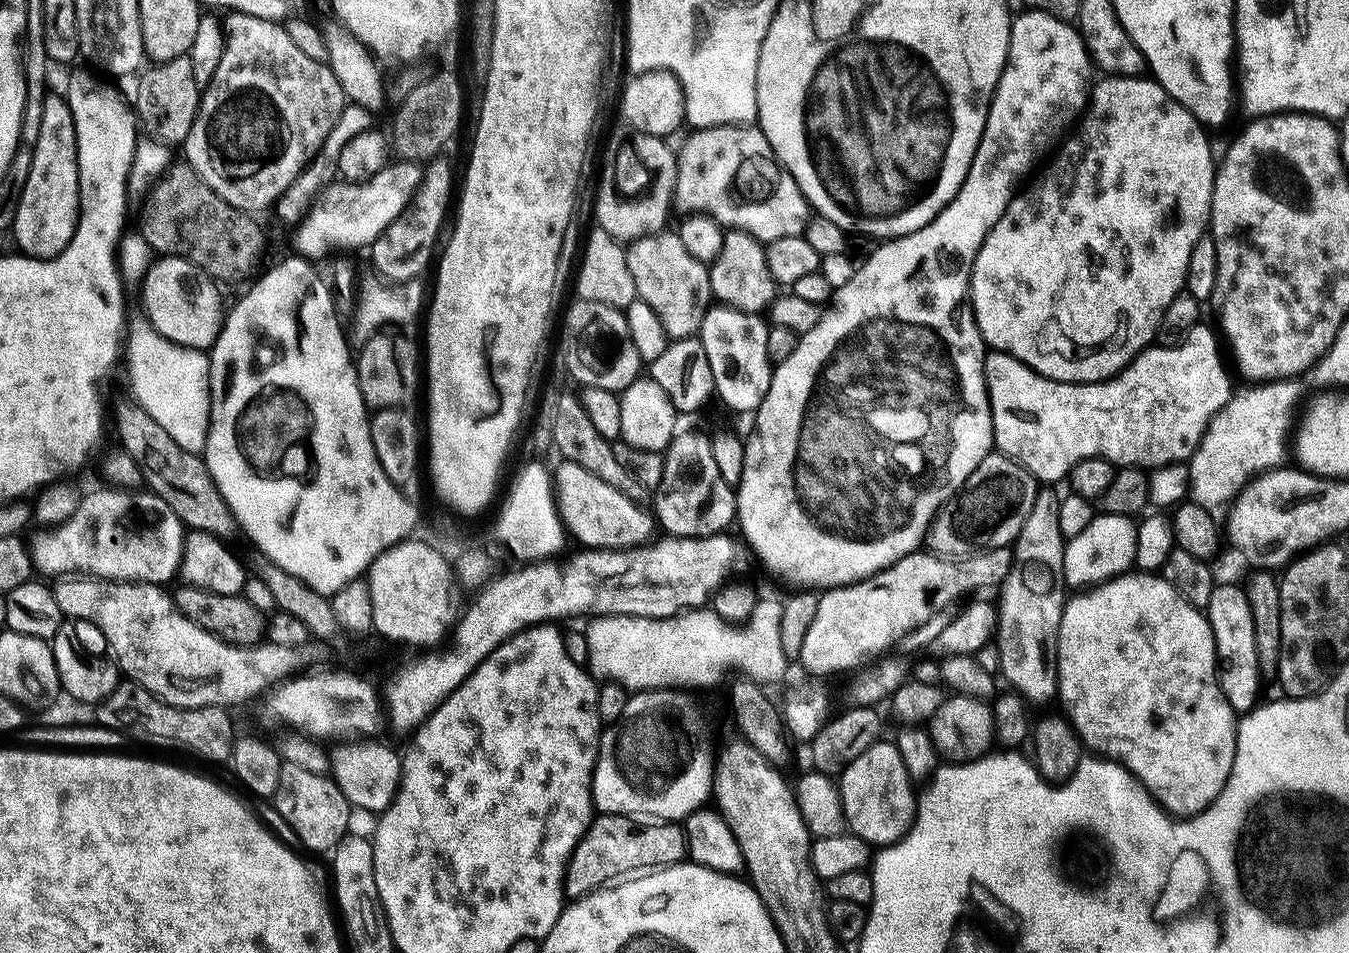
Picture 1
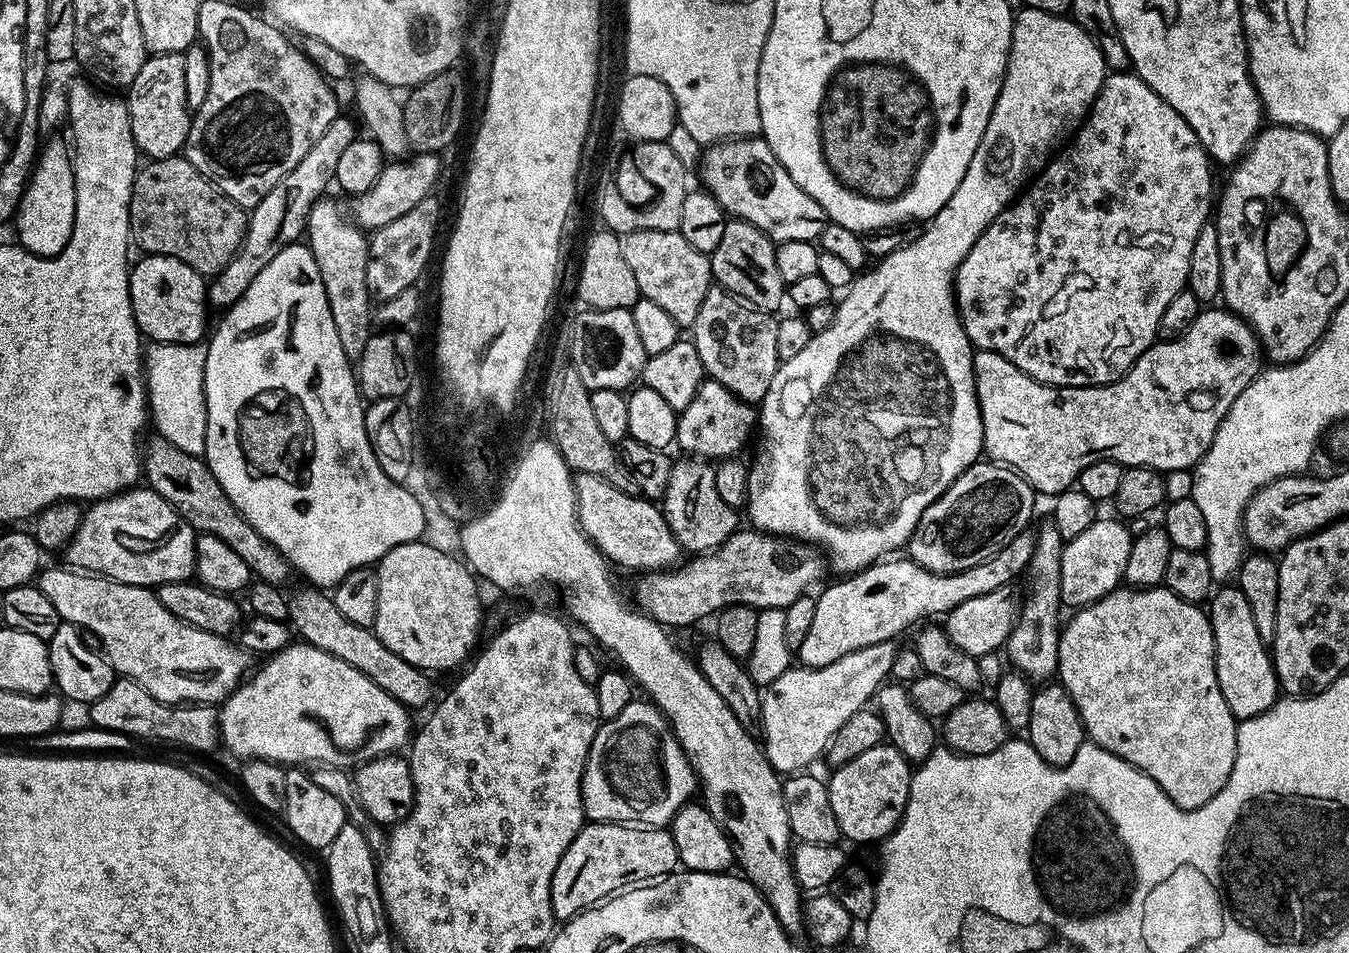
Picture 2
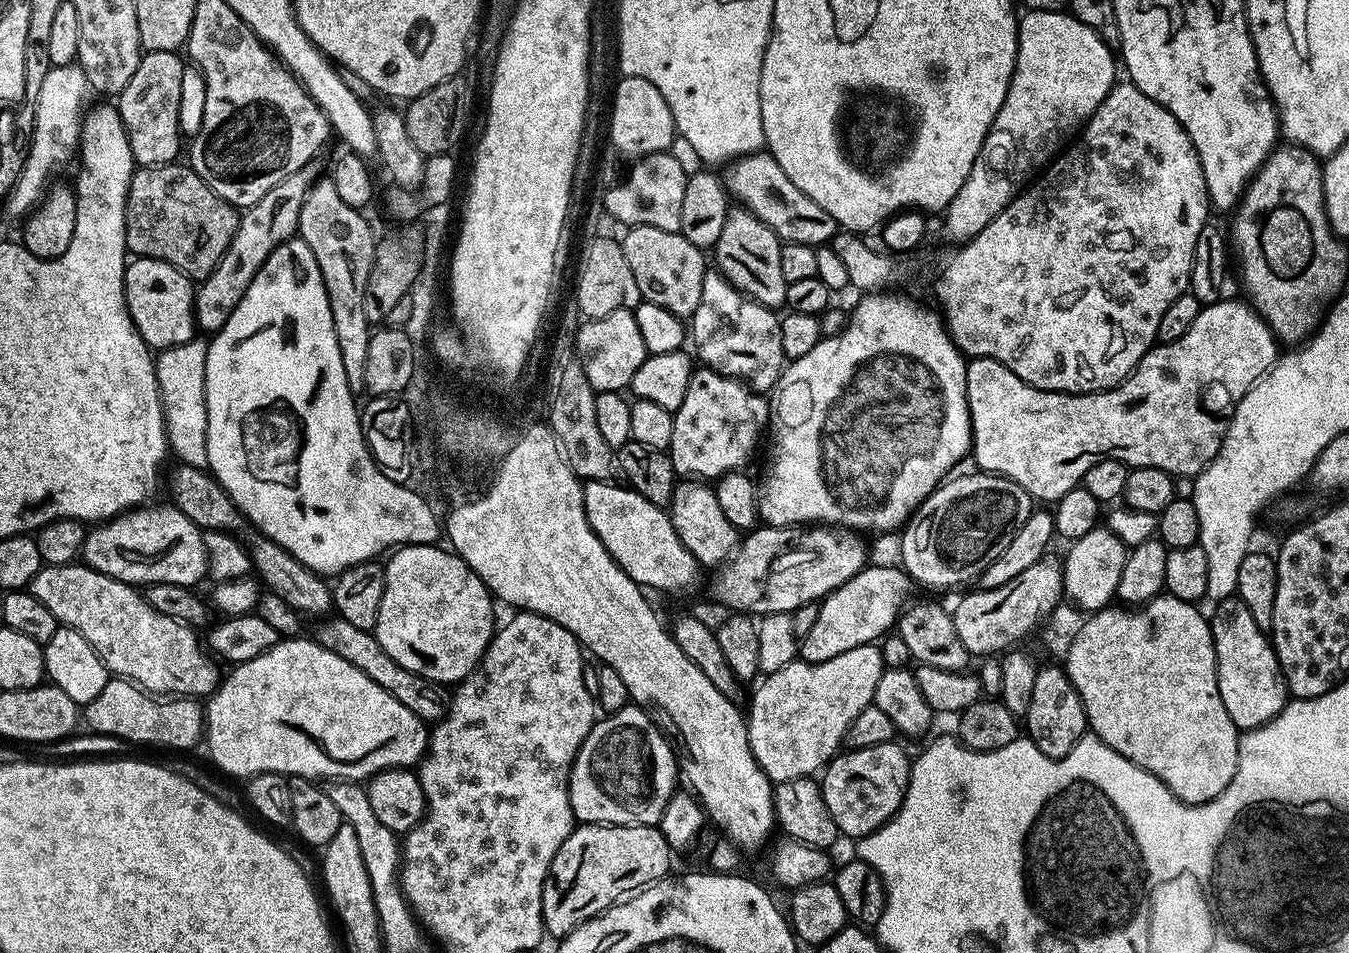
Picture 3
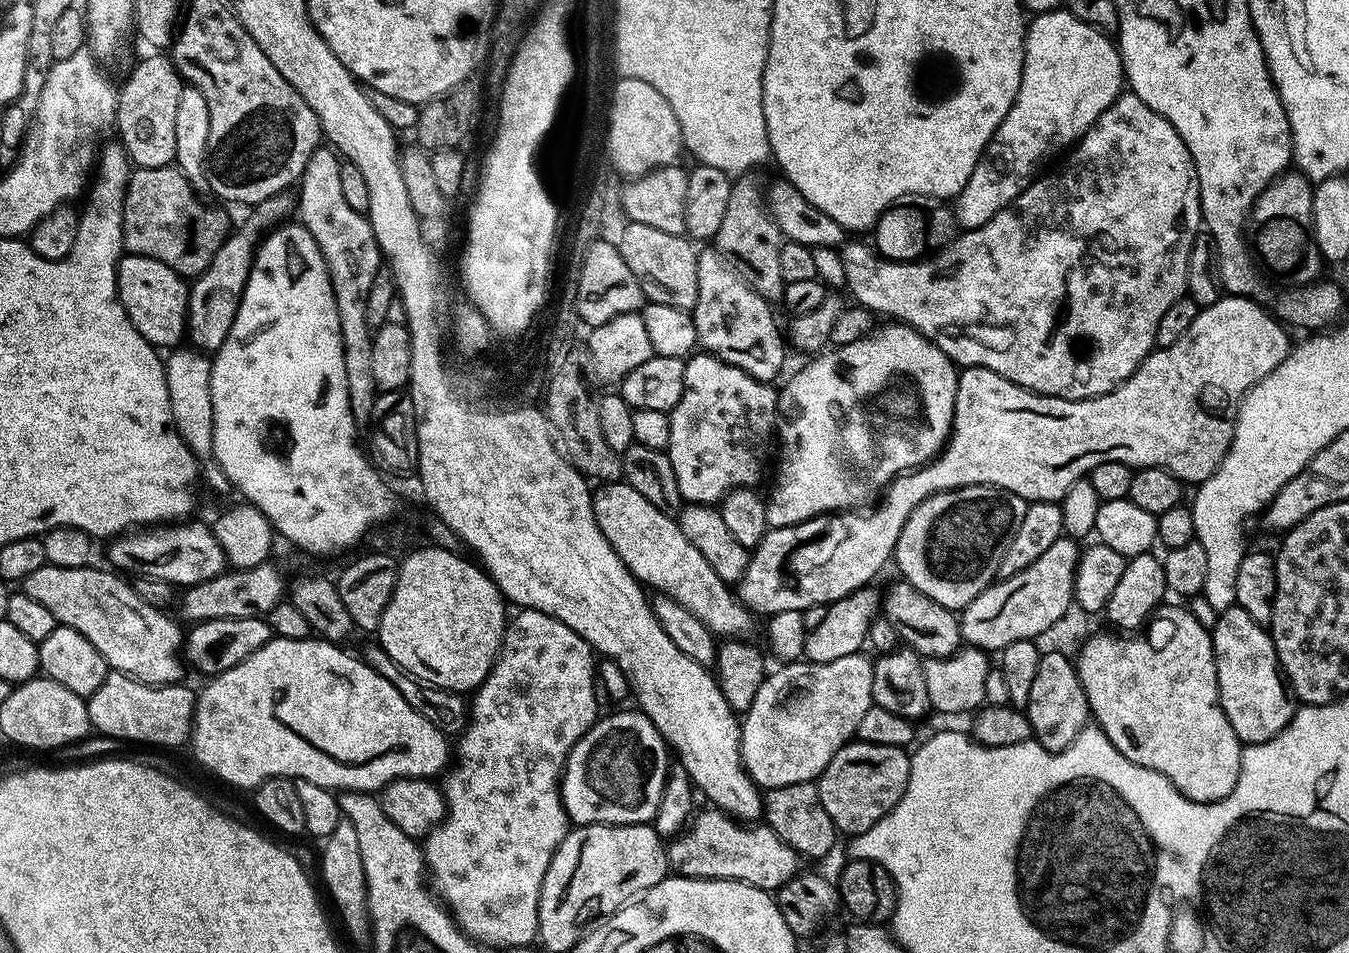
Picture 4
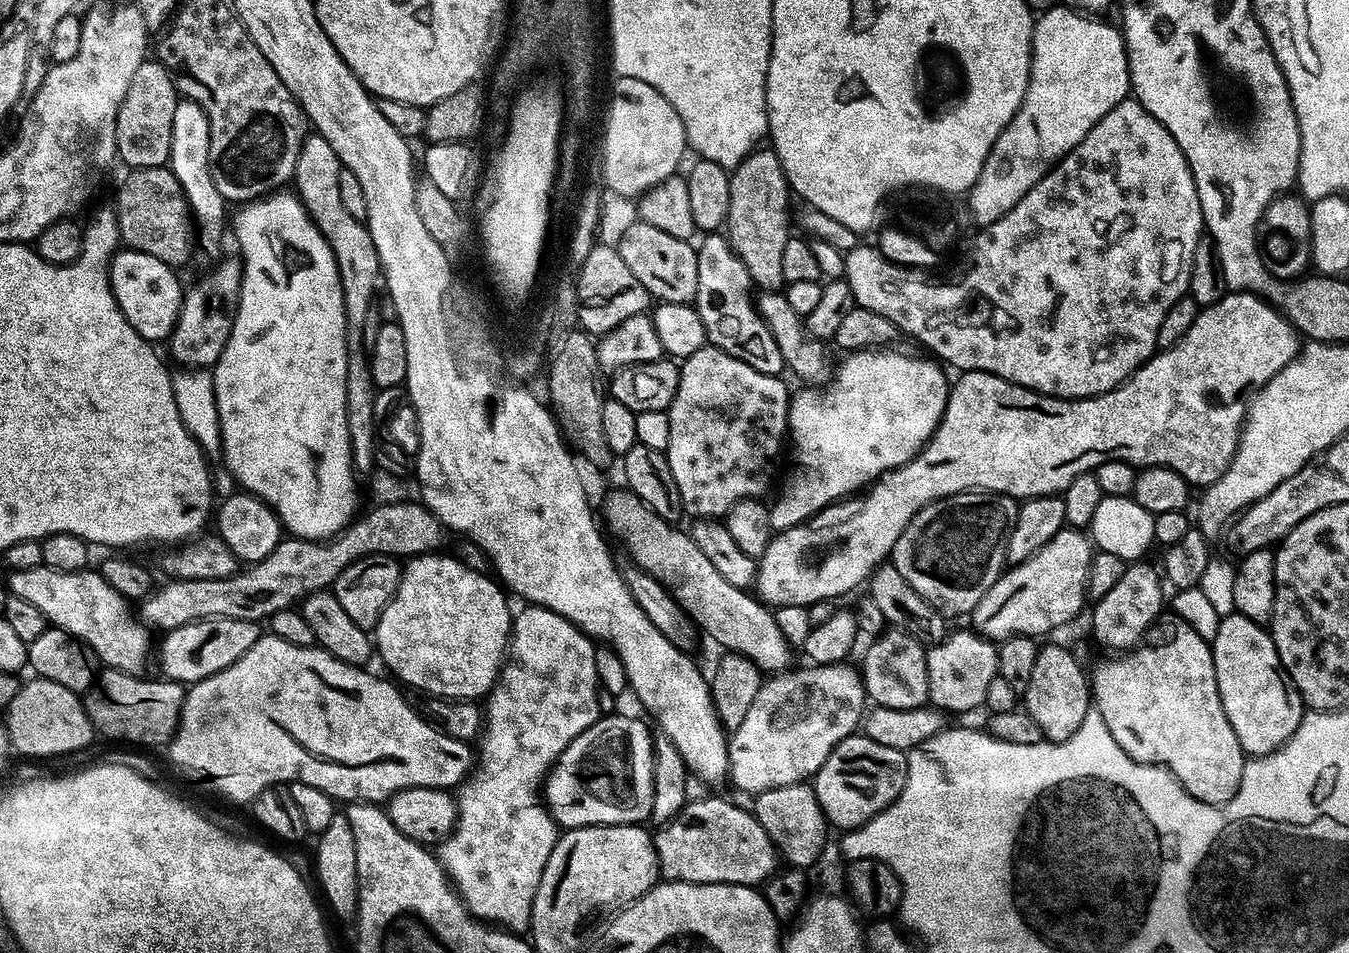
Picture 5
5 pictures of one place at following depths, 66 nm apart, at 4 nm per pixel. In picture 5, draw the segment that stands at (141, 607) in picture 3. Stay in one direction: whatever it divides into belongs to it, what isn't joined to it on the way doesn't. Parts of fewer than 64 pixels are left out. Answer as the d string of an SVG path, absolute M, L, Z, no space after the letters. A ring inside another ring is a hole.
M39 564L37 568L9 571L7 575L6 583L11 595L23 598L37 610L42 610L51 627L60 628L75 640L79 640L99 663L101 660L104 668L116 668L120 672L129 672L132 676L139 676L145 671L143 668L148 664L148 651L151 648L153 651L154 648L154 640L152 644L151 638L148 637L149 629L134 619L133 609L132 612L128 609L131 608L129 601L125 600L122 594L118 594L118 590L114 590L114 586L110 586L110 582L106 582L106 578L102 578L99 571L67 572Z

